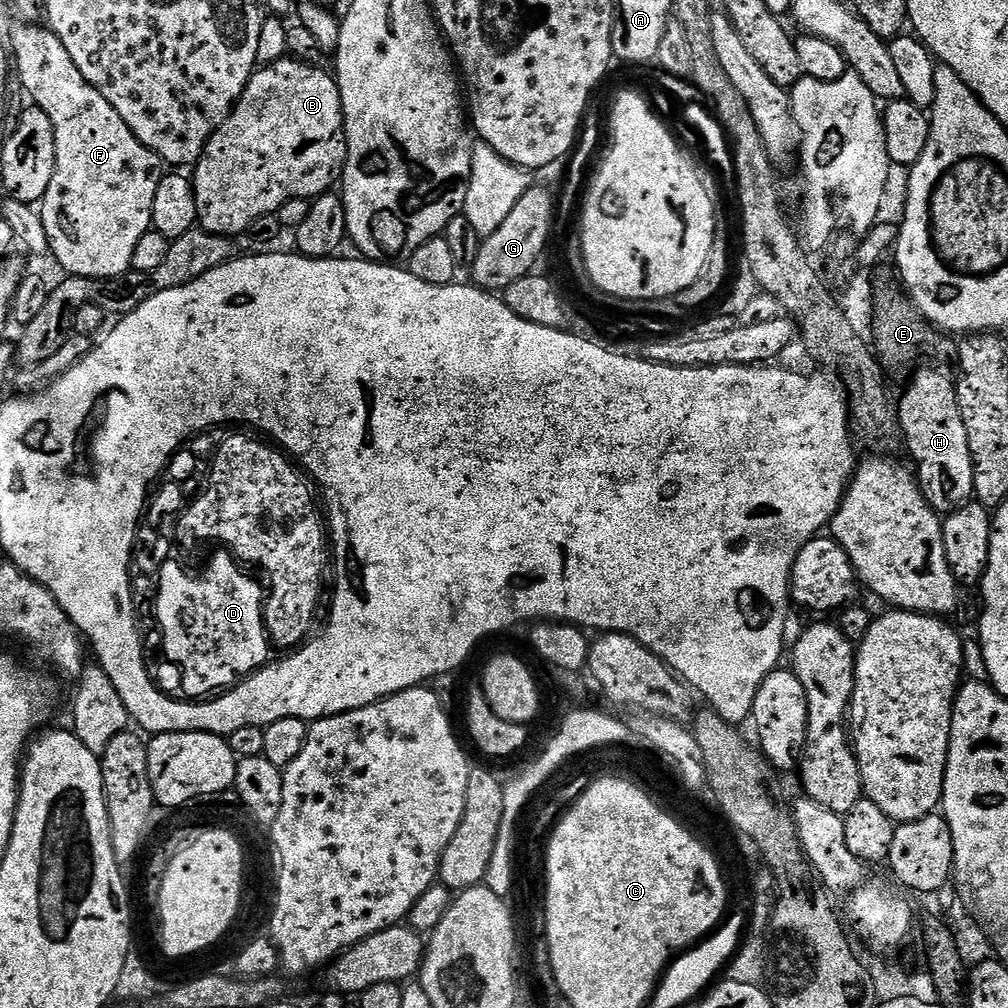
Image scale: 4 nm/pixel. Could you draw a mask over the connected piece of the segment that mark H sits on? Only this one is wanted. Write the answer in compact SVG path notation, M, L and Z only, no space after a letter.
M921 367L907 383L903 398L899 399L900 425L903 426L905 447L909 451L916 469L916 477L923 490L923 496L928 505L938 514L947 514L967 503L974 495L973 490L973 456L970 454L970 444L962 421L961 410L958 409L957 388L955 379L938 368Z

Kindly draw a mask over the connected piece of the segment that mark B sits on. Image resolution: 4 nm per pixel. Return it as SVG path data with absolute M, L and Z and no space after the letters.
M285 58L253 72L234 110L208 139L204 155L194 165L199 227L236 238L239 232L247 233L258 218L276 214L287 200L320 197L333 187L335 180L337 183L348 158L344 107L335 75L320 68L315 63Z

